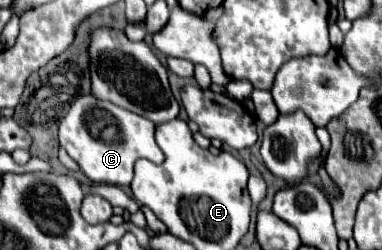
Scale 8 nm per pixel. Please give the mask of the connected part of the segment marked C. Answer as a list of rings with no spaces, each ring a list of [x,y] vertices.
[[[83,95],[71,103],[69,113],[59,121],[59,143],[79,163],[81,171],[93,183],[109,183],[129,187],[133,165],[137,159],[163,163],[163,151],[155,143],[155,125],[145,117],[121,109],[109,101],[97,101],[93,95]]]

